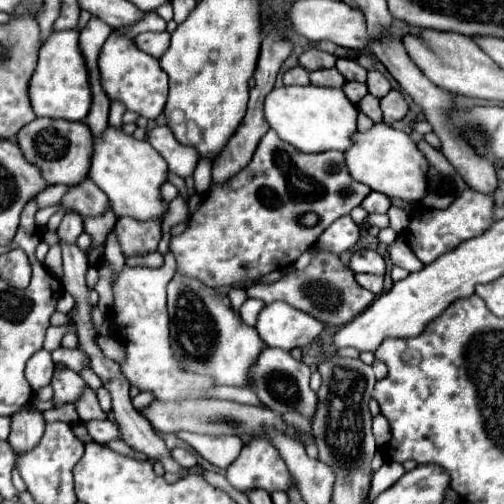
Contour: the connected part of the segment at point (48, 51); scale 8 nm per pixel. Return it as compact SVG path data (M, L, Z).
M78 29L54 31L40 49L38 67L30 79L30 101L36 117L54 117L68 121L86 119L92 105L92 87L84 55L78 47L78 37L80 37Z

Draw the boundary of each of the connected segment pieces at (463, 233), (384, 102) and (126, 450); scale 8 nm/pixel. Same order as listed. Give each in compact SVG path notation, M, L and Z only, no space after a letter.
M466 187L446 209L420 209L422 215L414 215L406 230L406 241L422 263L430 263L446 251L452 251L462 241L482 235L494 225L494 199L492 195Z
M390 91L386 97L380 99L380 107L384 113L384 123L392 125L394 121L400 121L408 113L408 103L404 101L400 91Z
M112 439L110 443L104 443L104 445L106 445L108 449L114 449L116 453L120 453L129 457L134 457L140 460L146 460L146 456L144 454L138 453L130 449L130 447L128 447L128 445L126 445L126 443L122 441L122 439Z

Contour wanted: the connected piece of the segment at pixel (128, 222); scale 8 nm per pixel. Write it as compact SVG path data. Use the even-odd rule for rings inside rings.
M122 217L116 221L116 233L118 233L120 247L126 257L144 255L144 253L154 251L162 237L158 219L136 221L130 217Z

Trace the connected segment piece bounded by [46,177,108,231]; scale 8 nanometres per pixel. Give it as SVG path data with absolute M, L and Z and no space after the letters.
M86 177L84 181L80 181L78 185L70 187L66 191L60 205L60 211L54 214L46 225L49 230L57 230L63 215L69 209L78 211L84 217L100 217L100 215L104 215L106 209L108 209L108 197L106 197L106 193L100 191L100 187L92 179Z

